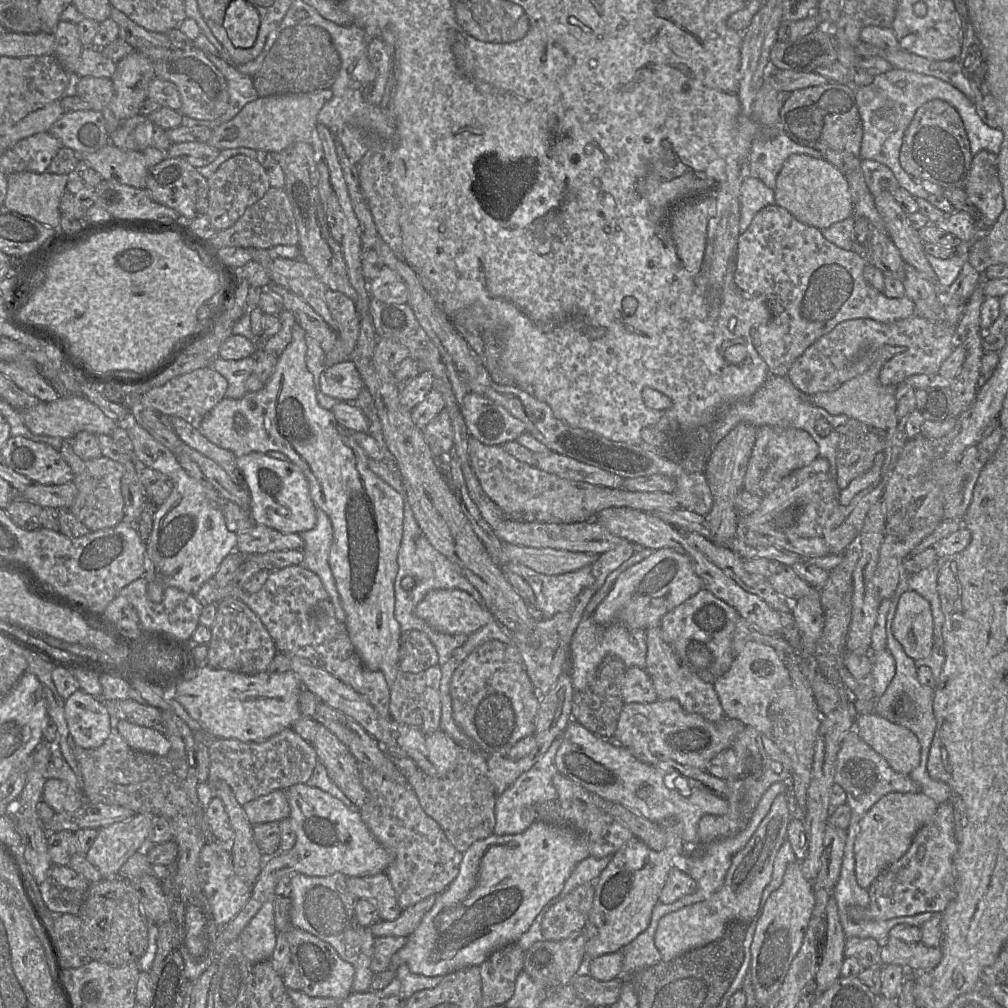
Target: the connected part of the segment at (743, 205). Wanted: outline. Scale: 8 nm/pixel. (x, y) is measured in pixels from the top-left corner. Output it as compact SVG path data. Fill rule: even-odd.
M745 177L740 189L739 232L745 232L752 219L764 207L774 204L774 191L761 180Z

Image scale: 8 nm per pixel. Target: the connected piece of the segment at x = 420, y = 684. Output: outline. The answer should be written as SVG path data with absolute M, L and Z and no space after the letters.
M435 665L419 673L399 671L390 690L390 715L395 721L415 726L430 734L441 729L440 682L441 666Z

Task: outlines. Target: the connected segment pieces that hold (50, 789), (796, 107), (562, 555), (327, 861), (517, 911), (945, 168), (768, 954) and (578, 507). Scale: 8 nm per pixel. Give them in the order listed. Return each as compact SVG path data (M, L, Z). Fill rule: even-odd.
M56 778L46 780L42 800L55 813L76 811L85 801L83 796L72 790L67 782Z
M827 82L795 90L784 97L779 129L795 143L824 151L832 149L859 157L863 127L859 116L854 86Z
M502 542L504 566L510 562L520 563L543 575L560 575L590 567L597 554L556 550L553 548L531 548Z
M308 784L291 785L285 793L290 806L288 818L296 833L296 843L287 852L265 857L248 902L232 921L220 927L214 944L216 957L229 943L239 938L245 926L275 893L289 897L290 875L329 876L340 872L347 877L363 877L385 872L393 861L392 853L376 840L362 820L359 809L351 809L329 793Z
M543 821L533 822L524 832L512 835L496 835L474 842L465 852L463 860L460 864L458 876L451 884L440 894L437 895L435 904L424 915L418 927L407 938L407 943L399 949L391 958L390 967L388 969L396 972L397 968L406 964L410 971L428 977L445 976L455 970L470 966L480 966L493 952L503 948L509 944L517 943L520 937L529 930L534 919L542 911L543 907L558 896L571 874L574 867L582 860L588 858L589 848L585 839L572 827L566 825L552 824Z
M933 99L915 112L904 135L899 163L913 179L928 180L943 189L964 189L973 157L963 122L956 109L943 100Z
M796 860L787 866L781 885L778 889L774 890L767 899L762 914L757 922L751 944L750 972L758 1007L766 1005L781 987L791 962L801 948L814 905L815 896L813 883L805 878L801 870L801 862Z
M470 435L468 453L483 491L500 508L505 518L512 520L567 524L585 522L611 507L627 507L648 513L681 507L673 493L630 492L561 478L520 462L502 446L485 445Z

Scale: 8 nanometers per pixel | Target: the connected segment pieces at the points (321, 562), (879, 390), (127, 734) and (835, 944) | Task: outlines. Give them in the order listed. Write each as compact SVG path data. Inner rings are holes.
M316 507L317 522L313 529L299 533L304 541L302 551L304 560L300 566L314 572L321 579L327 591L338 621L345 623L339 593L329 565L330 549L333 542L333 526L329 517L322 509Z
M884 346L877 353L869 368L861 375L845 382L831 392L808 395L813 404L823 408L831 415L846 415L868 426L887 430L893 423L896 410L896 386L882 385L879 374L883 365L894 355L902 351L901 347Z
M119 720L117 730L128 745L135 750L158 756L166 756L169 751L170 743L167 737L155 729Z
M832 895L826 906L827 927L820 948L820 960L814 981L817 984L816 997L828 990L840 977L845 959L846 936L840 923L837 902Z

